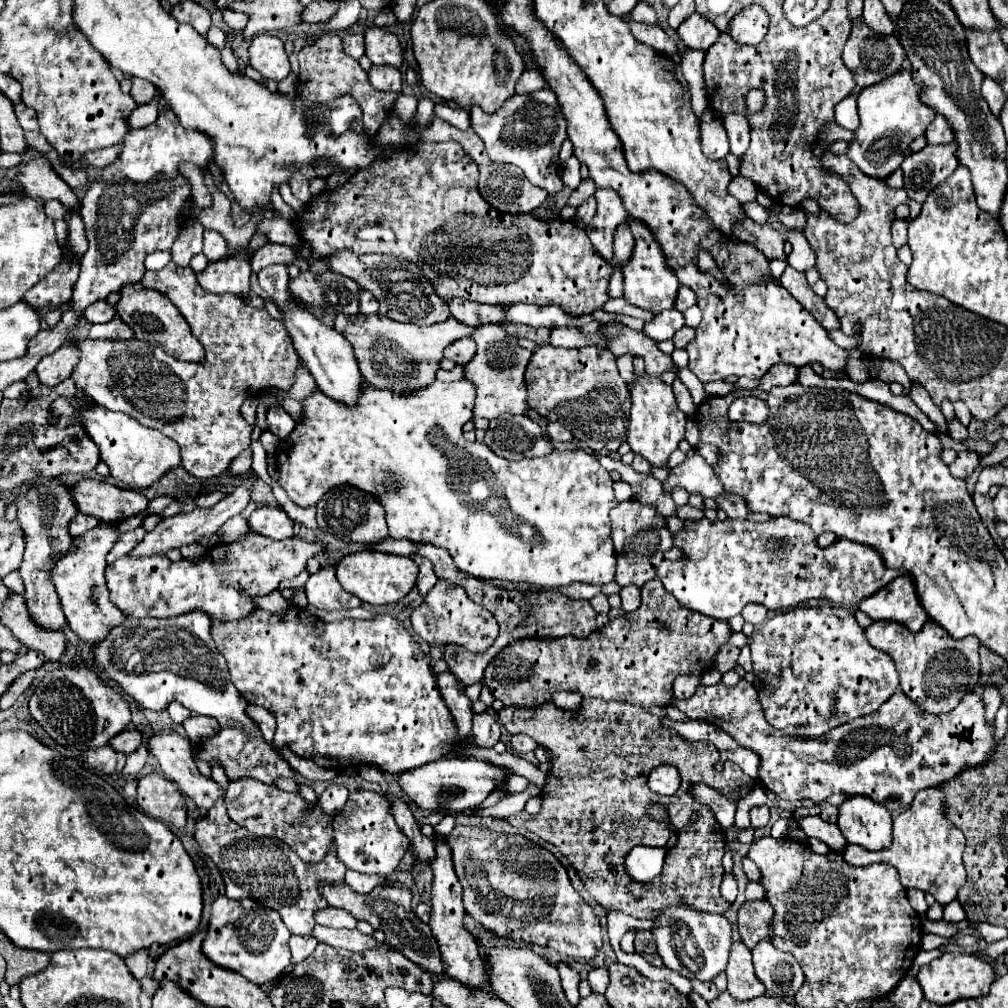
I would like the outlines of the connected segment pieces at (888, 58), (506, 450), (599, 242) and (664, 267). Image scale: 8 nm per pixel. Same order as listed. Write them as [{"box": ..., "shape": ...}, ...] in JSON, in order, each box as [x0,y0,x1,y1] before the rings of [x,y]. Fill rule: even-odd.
[{"box":[842,20,906,88],"shape":[[[858,20],[858,22],[852,24],[850,38],[848,38],[848,42],[844,46],[844,52],[842,52],[842,60],[848,66],[848,70],[854,74],[854,80],[856,80],[858,88],[868,88],[872,84],[882,82],[890,74],[898,72],[902,68],[904,58],[906,58],[904,48],[900,46],[900,42],[898,42],[898,38],[894,34],[892,36],[876,34],[862,20]]]},{"box":[484,416,554,460],"shape":[[[498,416],[498,420],[490,420],[490,426],[486,430],[484,436],[484,444],[498,456],[506,458],[506,460],[522,460],[522,458],[536,458],[536,456],[544,456],[548,452],[554,450],[554,446],[542,436],[540,426],[526,418],[526,416]]]},{"box":[588,188,626,260],"shape":[[[600,188],[594,192],[594,198],[598,202],[598,210],[594,218],[588,224],[588,238],[594,244],[596,252],[612,260],[612,236],[618,228],[618,224],[626,222],[626,208],[622,208],[622,200],[618,200],[616,192],[610,192],[610,188]]]},{"box":[622,220,678,314],"shape":[[[628,220],[630,230],[636,238],[636,248],[634,248],[634,256],[632,260],[622,266],[624,272],[624,298],[644,310],[650,310],[654,314],[674,308],[676,296],[678,296],[678,278],[674,276],[674,270],[670,270],[670,266],[666,264],[666,256],[662,256],[662,246],[650,238],[650,228],[646,228],[646,224],[642,224],[640,220]]]}]

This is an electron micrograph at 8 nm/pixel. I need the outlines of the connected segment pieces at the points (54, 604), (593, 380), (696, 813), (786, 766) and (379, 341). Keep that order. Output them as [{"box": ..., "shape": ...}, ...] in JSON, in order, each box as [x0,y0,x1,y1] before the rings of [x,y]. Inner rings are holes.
[{"box":[16,476,78,632],"shape":[[[38,476],[26,492],[16,496],[16,506],[18,506],[18,522],[22,524],[22,530],[26,534],[26,552],[24,552],[24,560],[22,560],[22,566],[18,572],[26,586],[24,600],[26,600],[30,618],[42,630],[64,632],[66,618],[60,608],[56,590],[54,590],[52,582],[48,580],[48,570],[54,566],[58,554],[68,550],[72,544],[68,526],[70,526],[70,520],[78,514],[78,506],[74,504],[74,498],[70,496],[68,484],[60,482],[58,478],[46,480],[44,476]]]},{"box":[526,346,630,450],"shape":[[[540,346],[526,366],[528,406],[548,422],[558,422],[586,448],[618,450],[626,442],[630,392],[618,374],[616,356],[598,346],[554,348]]]},{"box":[498,698,754,918],"shape":[[[598,698],[582,700],[582,708],[578,714],[560,710],[552,702],[538,708],[508,706],[498,712],[498,720],[510,734],[528,734],[530,738],[536,740],[538,746],[546,746],[550,752],[550,762],[552,762],[552,770],[546,776],[546,786],[542,788],[542,812],[538,816],[528,816],[528,812],[522,810],[514,816],[508,816],[506,822],[518,828],[526,828],[534,832],[536,836],[552,842],[558,850],[562,850],[570,858],[574,868],[578,870],[580,878],[586,882],[590,894],[606,910],[616,908],[634,918],[652,918],[658,910],[678,900],[686,900],[692,908],[714,912],[714,914],[724,914],[726,910],[730,910],[732,904],[720,896],[720,884],[724,876],[722,856],[724,856],[724,844],[726,844],[724,830],[716,822],[710,808],[700,802],[694,802],[688,790],[692,784],[704,782],[716,788],[718,792],[722,792],[724,796],[730,796],[732,800],[740,800],[754,788],[754,780],[746,776],[742,768],[738,768],[738,764],[730,760],[722,760],[714,744],[708,744],[704,740],[700,742],[684,740],[674,730],[664,728],[660,722],[662,718],[638,706],[632,706],[626,702],[614,702],[614,700],[606,702]],[[662,764],[670,764],[680,772],[682,782],[674,796],[660,796],[648,788],[650,770]],[[650,802],[662,802],[668,808],[672,826],[650,820],[646,816],[646,806]],[[672,836],[676,838],[676,844],[668,846]],[[640,844],[666,848],[666,866],[662,874],[656,880],[646,884],[634,882],[624,870],[624,856],[628,854],[630,848]]]},{"box":[674,680,996,810],"shape":[[[740,680],[732,688],[724,686],[722,682],[718,682],[714,686],[700,686],[690,700],[678,700],[674,704],[682,712],[686,712],[690,716],[690,720],[704,720],[708,724],[714,724],[716,728],[726,730],[738,744],[754,750],[762,760],[760,782],[770,792],[780,796],[782,800],[810,798],[812,802],[824,800],[834,806],[840,806],[848,796],[864,794],[876,802],[886,804],[888,810],[906,808],[912,804],[914,792],[924,790],[924,788],[934,788],[946,780],[956,778],[964,770],[984,766],[990,750],[994,748],[994,734],[996,734],[994,722],[992,724],[986,722],[984,702],[974,692],[968,692],[952,712],[934,716],[934,714],[922,712],[922,708],[914,706],[914,702],[904,692],[898,690],[876,712],[862,716],[858,720],[846,722],[846,724],[830,730],[826,736],[818,736],[818,738],[796,738],[796,736],[788,736],[788,734],[780,732],[778,728],[770,726],[770,722],[764,718],[764,710],[758,700],[758,692],[746,680]],[[890,732],[900,734],[900,736],[892,736],[896,740],[880,744],[882,734],[890,734]]]},{"box":[334,314,476,392],"shape":[[[356,314],[356,316],[336,316],[334,328],[342,332],[354,346],[354,354],[360,366],[360,372],[368,384],[374,388],[386,388],[390,392],[416,392],[436,382],[436,372],[440,370],[442,352],[454,340],[472,336],[476,328],[454,320],[452,316],[440,324],[418,326],[408,322],[396,322],[382,314]]]}]

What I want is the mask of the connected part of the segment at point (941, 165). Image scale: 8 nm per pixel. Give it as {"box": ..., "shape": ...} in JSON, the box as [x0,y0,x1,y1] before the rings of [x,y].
{"box":[902,142,960,204],"shape":[[[954,142],[938,146],[926,144],[920,152],[910,154],[902,162],[904,190],[908,192],[908,198],[922,204],[930,190],[942,184],[960,166],[960,162],[954,156],[954,148]]]}

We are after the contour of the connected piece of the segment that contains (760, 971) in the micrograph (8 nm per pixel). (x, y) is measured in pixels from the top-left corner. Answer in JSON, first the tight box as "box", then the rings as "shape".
{"box":[754,942,804,998],"shape":[[[760,942],[754,950],[754,968],[758,980],[766,986],[770,996],[794,998],[804,984],[804,974],[794,956],[776,950],[770,942]]]}

